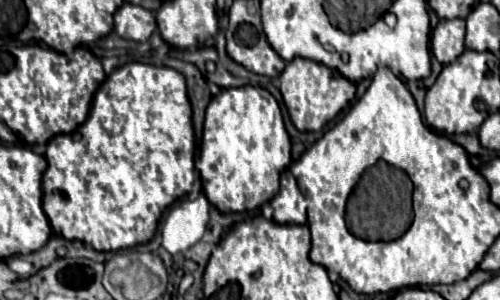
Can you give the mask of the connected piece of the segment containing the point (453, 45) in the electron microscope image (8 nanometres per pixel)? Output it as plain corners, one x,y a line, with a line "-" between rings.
454,18
440,20
432,30
432,54
440,64
450,64
464,52
464,28
466,22
462,18

